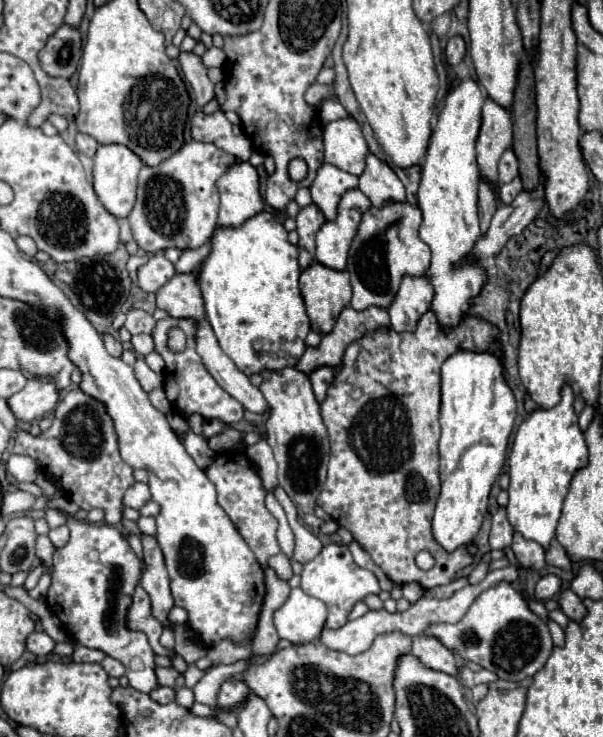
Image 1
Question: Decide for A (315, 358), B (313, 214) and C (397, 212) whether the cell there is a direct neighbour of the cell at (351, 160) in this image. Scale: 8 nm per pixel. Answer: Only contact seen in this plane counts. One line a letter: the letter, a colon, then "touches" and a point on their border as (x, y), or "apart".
A: apart
B: apart
C: apart

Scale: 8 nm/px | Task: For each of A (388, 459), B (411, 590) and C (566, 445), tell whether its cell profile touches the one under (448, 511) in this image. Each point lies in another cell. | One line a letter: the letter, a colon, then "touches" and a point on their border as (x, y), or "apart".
A: touches (438, 448)
B: apart
C: touches (510, 442)

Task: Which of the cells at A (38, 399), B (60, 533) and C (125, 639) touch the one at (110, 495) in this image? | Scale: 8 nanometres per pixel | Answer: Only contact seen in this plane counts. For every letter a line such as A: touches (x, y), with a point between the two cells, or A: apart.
A: touches (55, 408)
B: apart
C: touches (109, 523)

